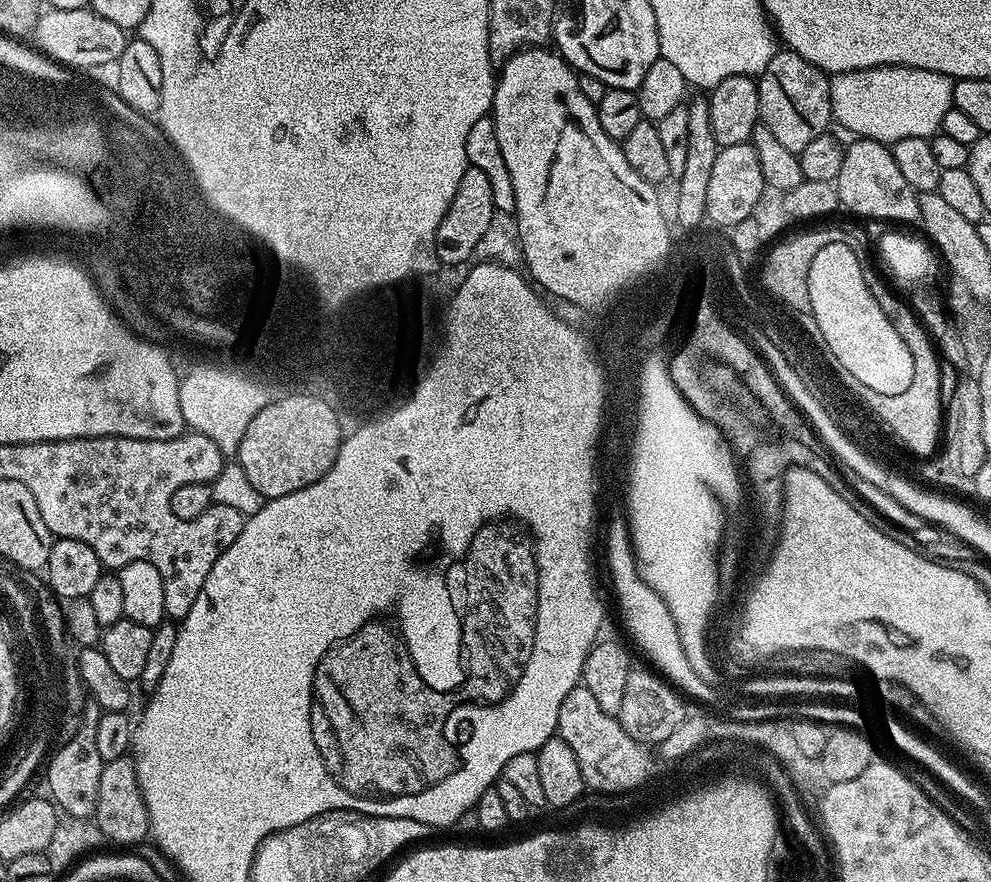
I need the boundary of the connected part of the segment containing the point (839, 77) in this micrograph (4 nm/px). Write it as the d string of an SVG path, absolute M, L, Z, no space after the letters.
M887 64L853 72L837 72L830 79L832 119L851 135L893 146L904 138L931 138L940 132L942 118L952 106L953 79L934 70Z

